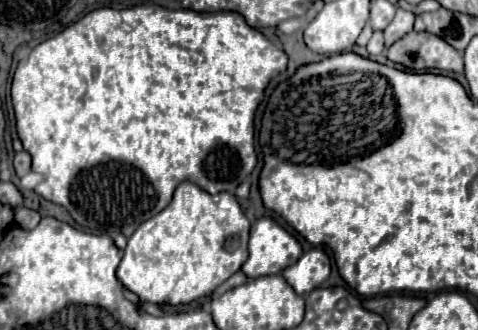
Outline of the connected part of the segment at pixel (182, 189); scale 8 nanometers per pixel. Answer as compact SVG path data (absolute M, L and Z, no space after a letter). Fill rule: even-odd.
M180 183L174 191L174 197L170 205L160 211L158 215L144 221L134 235L128 239L128 245L124 249L124 257L118 265L118 281L126 285L130 291L134 291L140 301L156 303L156 305L186 305L200 297L210 295L218 285L222 285L228 277L232 277L244 261L248 259L248 235L250 235L250 221L242 213L236 197L232 193L218 193L218 201L214 201L214 195L208 191L202 191L194 183ZM228 235L240 235L240 247L232 253L224 249L224 239Z

